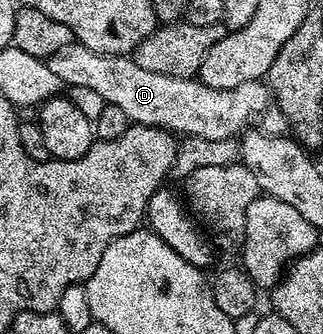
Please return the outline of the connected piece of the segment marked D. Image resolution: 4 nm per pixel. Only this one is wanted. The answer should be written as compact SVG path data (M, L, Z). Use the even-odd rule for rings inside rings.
M75 40L66 48L54 52L46 61L65 87L77 86L97 91L105 102L118 104L118 108L126 112L129 123L161 126L176 136L202 136L202 140L235 139L241 131L255 123L252 122L255 118L262 117L274 106L272 91L263 81L238 84L238 88L229 90L215 90L195 77L179 78L162 76L162 72L146 72L146 68L138 68L130 56L99 54Z

